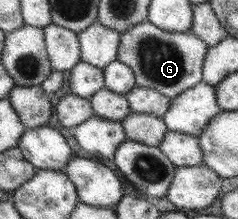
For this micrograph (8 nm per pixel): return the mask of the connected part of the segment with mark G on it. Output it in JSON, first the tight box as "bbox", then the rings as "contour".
{"bbox":[118,21,209,99],"contour":[[[150,21],[122,33],[118,61],[135,71],[138,86],[159,90],[171,99],[203,81],[203,65],[209,46],[192,32],[162,30]]]}

